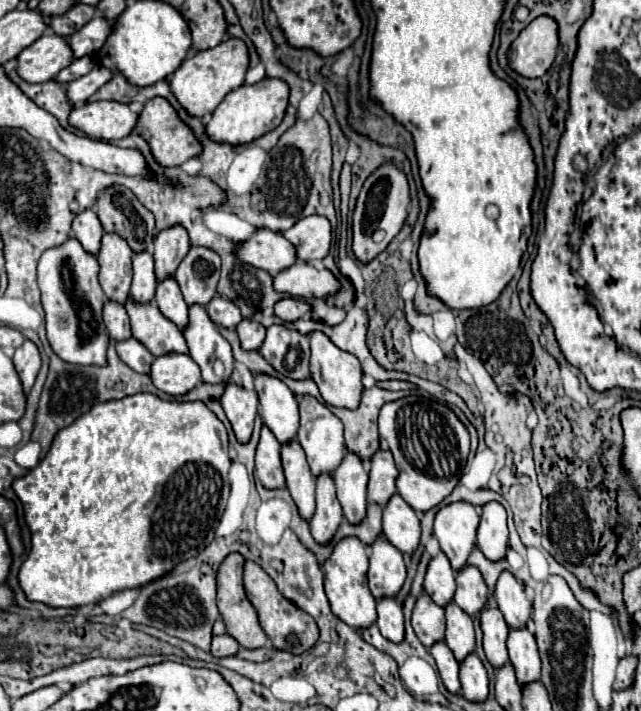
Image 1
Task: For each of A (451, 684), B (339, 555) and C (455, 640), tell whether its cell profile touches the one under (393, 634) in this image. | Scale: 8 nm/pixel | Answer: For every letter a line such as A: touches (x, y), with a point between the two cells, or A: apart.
A: apart
B: touches (376, 612)
C: apart

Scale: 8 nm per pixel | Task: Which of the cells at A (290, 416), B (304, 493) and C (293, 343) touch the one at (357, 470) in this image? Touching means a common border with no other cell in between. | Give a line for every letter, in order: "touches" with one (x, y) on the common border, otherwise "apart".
A: apart
B: apart
C: apart

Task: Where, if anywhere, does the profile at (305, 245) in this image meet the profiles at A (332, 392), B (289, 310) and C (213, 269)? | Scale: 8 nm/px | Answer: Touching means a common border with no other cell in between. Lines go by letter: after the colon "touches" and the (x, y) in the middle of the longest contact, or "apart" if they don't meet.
A: apart
B: apart
C: apart

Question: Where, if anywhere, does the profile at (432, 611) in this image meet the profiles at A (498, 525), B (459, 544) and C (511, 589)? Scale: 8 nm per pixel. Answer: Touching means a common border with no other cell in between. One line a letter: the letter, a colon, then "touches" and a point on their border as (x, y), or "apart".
A: apart
B: apart
C: apart

